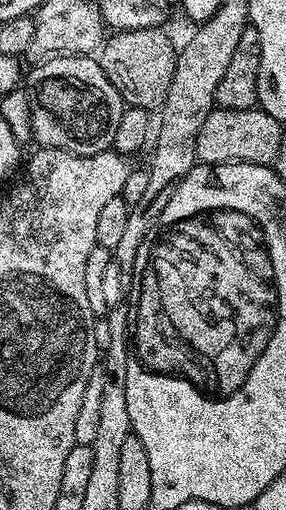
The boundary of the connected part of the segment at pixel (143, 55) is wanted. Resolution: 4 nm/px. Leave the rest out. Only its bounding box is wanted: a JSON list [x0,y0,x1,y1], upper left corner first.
[96,28,178,112]

